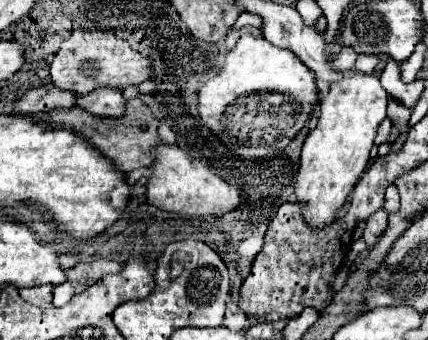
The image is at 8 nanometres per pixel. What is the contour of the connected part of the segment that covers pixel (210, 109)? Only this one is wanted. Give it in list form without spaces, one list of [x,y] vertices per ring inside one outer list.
[[[249,34],[239,38],[237,46],[225,54],[225,64],[221,66],[219,74],[209,78],[197,92],[197,110],[203,124],[213,134],[217,134],[217,138],[227,148],[231,148],[231,152],[243,158],[261,158],[277,150],[283,150],[295,138],[295,134],[307,124],[315,102],[315,74],[309,68],[305,68],[305,64],[301,64],[301,60],[297,60],[289,50],[279,50],[273,44],[267,44],[265,38],[253,38]]]

